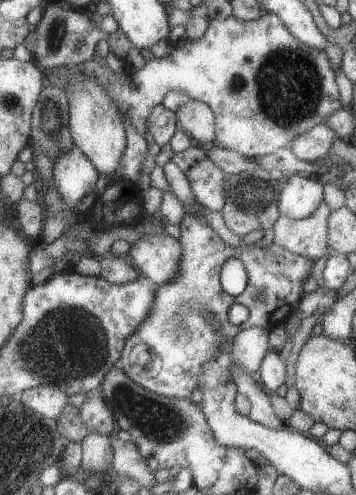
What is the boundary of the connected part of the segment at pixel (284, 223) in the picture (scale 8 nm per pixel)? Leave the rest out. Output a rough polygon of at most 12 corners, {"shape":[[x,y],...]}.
{"shape":[[332,209],[281,215],[273,243],[316,262],[329,248]]}

